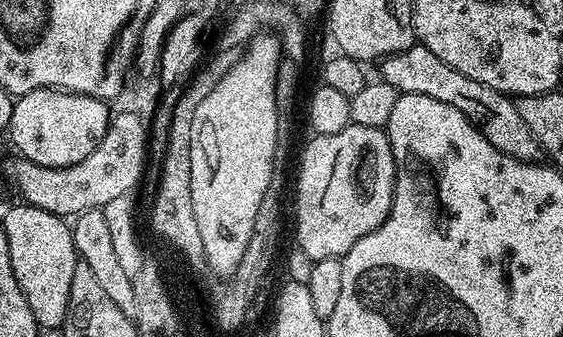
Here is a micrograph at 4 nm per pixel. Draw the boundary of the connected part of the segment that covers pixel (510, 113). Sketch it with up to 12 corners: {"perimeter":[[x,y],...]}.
{"perimeter":[[428,48],[381,59],[381,81],[459,110],[504,156],[539,161],[517,101]]}

